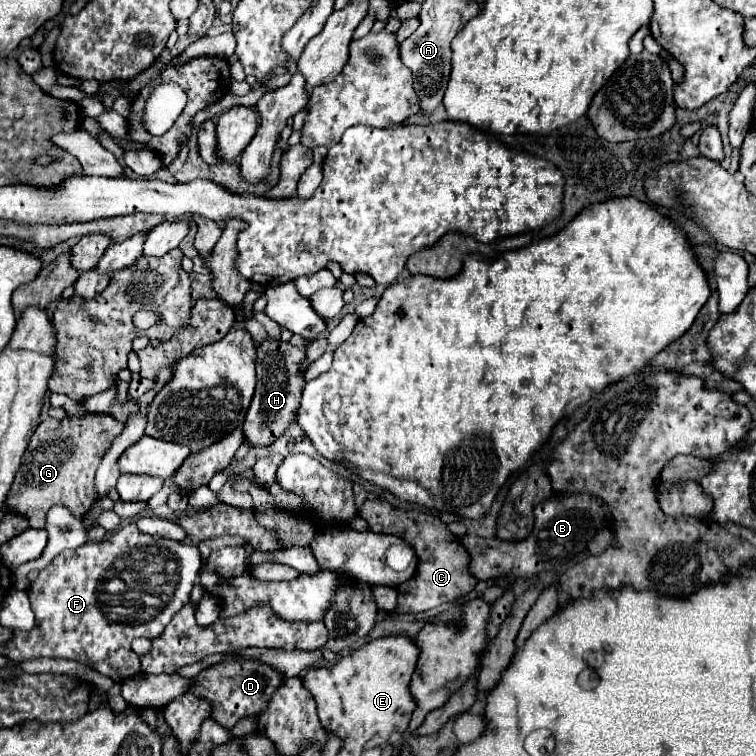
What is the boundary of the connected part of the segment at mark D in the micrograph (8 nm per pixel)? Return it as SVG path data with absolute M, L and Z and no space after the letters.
M231 651L223 655L221 663L207 667L197 677L193 677L189 693L209 701L211 719L217 721L225 731L231 731L241 719L261 715L267 709L273 693L281 685L283 685L283 675L275 667L255 659L245 659L239 651Z

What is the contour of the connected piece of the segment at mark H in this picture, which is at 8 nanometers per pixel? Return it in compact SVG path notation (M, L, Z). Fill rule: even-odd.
M267 337L263 343L257 343L255 347L259 349L257 387L243 423L243 439L245 443L249 443L249 447L269 447L295 421L301 403L301 393L305 387L305 371L301 371L301 361L305 359L305 347L301 349L273 337Z

